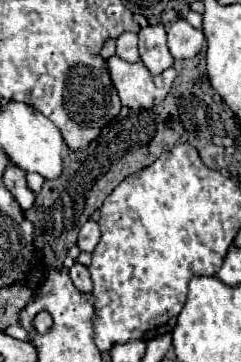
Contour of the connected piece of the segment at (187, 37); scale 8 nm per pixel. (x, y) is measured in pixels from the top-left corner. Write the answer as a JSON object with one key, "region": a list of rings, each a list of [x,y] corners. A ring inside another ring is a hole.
{"region":[[[179,18],[167,30],[167,44],[173,58],[193,58],[205,44],[205,36],[201,30],[187,24],[187,20]]]}

